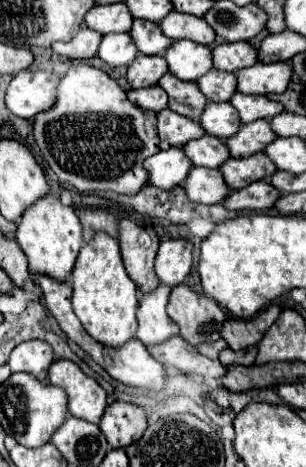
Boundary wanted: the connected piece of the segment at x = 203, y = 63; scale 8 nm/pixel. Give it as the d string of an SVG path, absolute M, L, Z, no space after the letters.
M190 39L174 41L166 51L164 59L170 67L170 73L184 81L196 81L212 69L212 55L206 45L194 43Z

